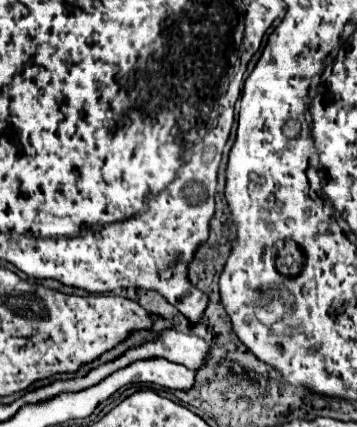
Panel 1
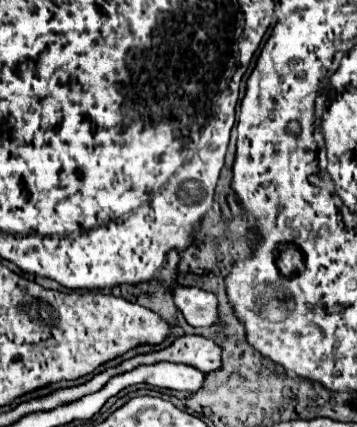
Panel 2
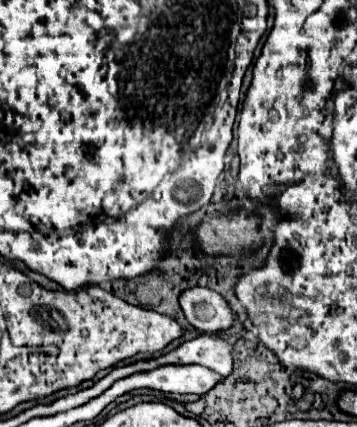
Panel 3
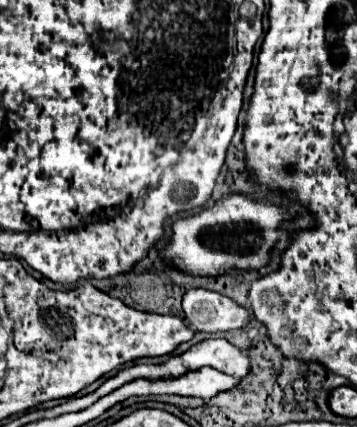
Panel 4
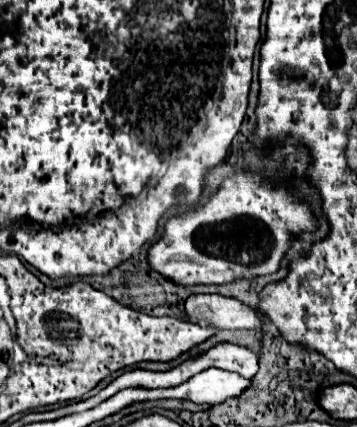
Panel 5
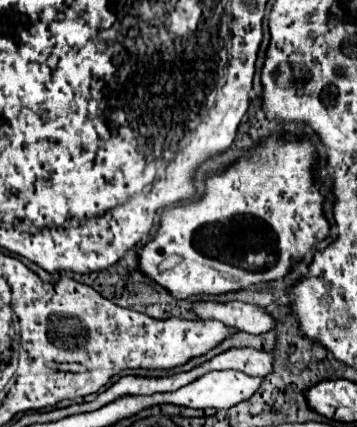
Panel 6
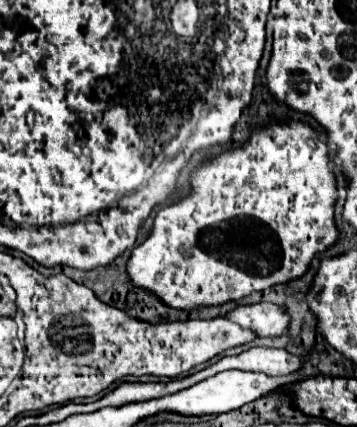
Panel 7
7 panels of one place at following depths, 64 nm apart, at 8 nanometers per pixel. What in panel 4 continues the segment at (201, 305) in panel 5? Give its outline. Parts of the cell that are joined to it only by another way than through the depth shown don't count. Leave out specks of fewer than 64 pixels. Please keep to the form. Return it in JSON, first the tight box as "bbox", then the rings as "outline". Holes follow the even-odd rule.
{"bbox":[184,288,250,332],"outline":[[[192,288],[186,292],[184,314],[190,326],[202,332],[228,332],[242,328],[244,322],[250,320],[248,310],[226,296],[204,288]]]}

